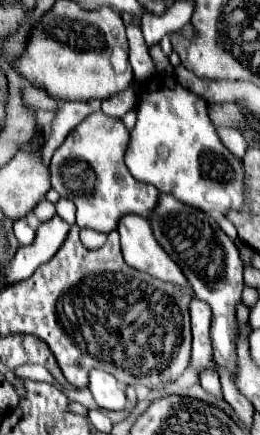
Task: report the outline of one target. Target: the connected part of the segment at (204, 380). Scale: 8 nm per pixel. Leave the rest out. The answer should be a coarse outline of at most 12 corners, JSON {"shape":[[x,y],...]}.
{"shape":[[203,371],[199,375],[201,387],[221,397],[221,387],[219,387],[219,375]]}

